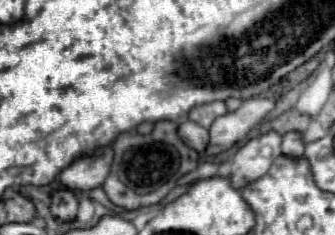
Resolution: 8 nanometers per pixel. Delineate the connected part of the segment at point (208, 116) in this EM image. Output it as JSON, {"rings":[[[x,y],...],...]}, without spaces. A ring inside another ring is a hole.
{"rings":[[[212,102],[212,104],[204,104],[204,106],[198,106],[190,112],[190,120],[204,126],[204,128],[210,128],[210,124],[218,118],[218,116],[224,116],[228,110],[226,110],[226,104],[224,102]]]}

